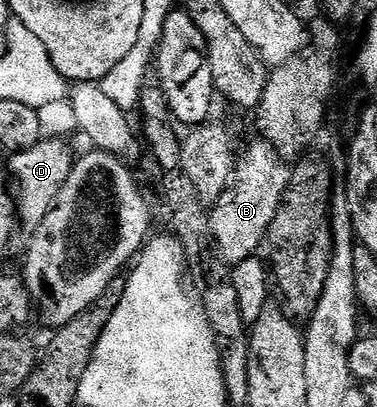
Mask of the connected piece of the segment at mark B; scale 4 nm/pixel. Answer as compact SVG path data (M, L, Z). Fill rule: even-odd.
M263 141L255 142L242 151L236 169L232 172L232 180L226 185L222 197L218 197L218 201L210 207L212 241L216 245L216 254L229 268L237 267L242 261L253 258L259 252L256 250L265 246L270 221L274 221L274 213L280 207L284 191L288 187L289 164L277 155L270 144Z

